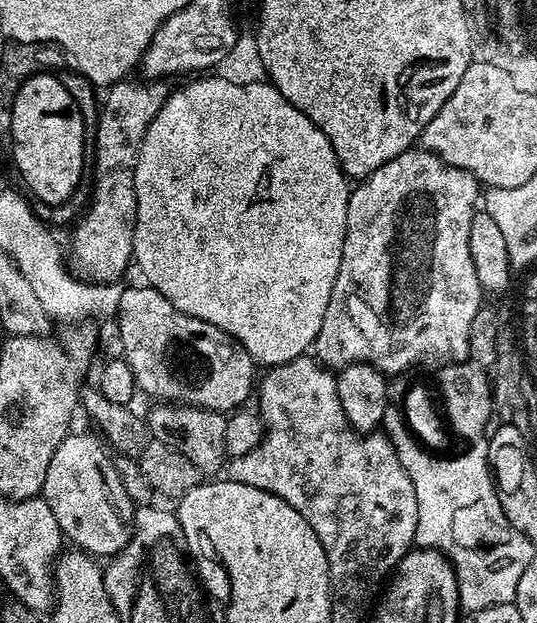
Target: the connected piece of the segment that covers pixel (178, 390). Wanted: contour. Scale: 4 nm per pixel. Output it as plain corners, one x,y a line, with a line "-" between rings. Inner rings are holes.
148,284
126,286
120,296
116,313
118,320
118,338
122,341
121,357
132,368
138,390
158,402
173,402
187,406
203,406
205,410
233,412
243,405
246,397
251,397
256,386
256,363
254,357
236,341
231,334
225,334
216,324
188,316
180,312
172,300
156,292

